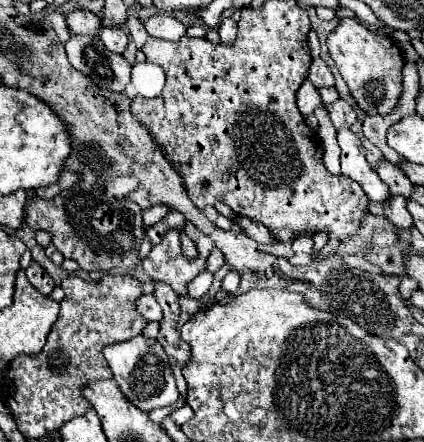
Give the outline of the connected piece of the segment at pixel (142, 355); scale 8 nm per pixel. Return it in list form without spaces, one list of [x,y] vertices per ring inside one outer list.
[[[136,335],[128,341],[114,343],[106,347],[106,361],[114,373],[114,379],[124,393],[124,397],[136,405],[142,411],[152,411],[158,407],[168,407],[178,401],[176,381],[172,375],[172,367],[168,361],[168,355],[164,353],[162,345],[156,339],[148,339],[142,335]]]

